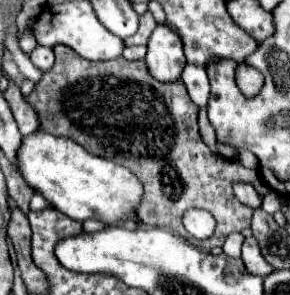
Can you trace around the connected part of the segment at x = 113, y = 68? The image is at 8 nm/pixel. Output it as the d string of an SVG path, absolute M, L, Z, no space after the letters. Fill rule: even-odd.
M54 46L56 64L50 72L42 76L42 82L36 84L34 92L24 96L26 102L30 102L40 118L40 128L44 132L50 132L54 136L66 136L78 144L82 144L88 152L108 158L120 166L126 166L140 178L144 186L144 200L140 206L136 206L138 218L148 226L160 226L166 228L184 240L188 240L192 246L210 250L214 246L222 246L226 236L232 232L242 232L244 228L250 228L252 208L240 204L232 192L234 182L250 182L256 192L262 197L270 191L269 186L262 180L258 169L244 168L237 162L228 162L220 156L216 156L204 142L198 132L198 106L188 98L184 82L156 82L148 74L144 60L126 60L124 56L118 56L108 62L90 62L76 54L68 46ZM198 206L212 212L218 226L214 236L208 240L196 240L190 236L182 224L182 214L186 208Z

